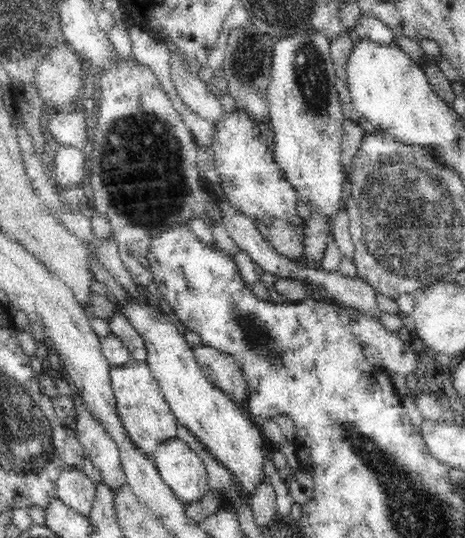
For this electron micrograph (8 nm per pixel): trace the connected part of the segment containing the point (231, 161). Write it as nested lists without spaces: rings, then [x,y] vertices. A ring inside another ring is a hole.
[[[242,110],[224,112],[220,118],[213,123],[211,147],[215,151],[215,169],[221,178],[228,203],[248,216],[278,253],[291,260],[303,260],[304,220],[296,213],[296,192],[284,182],[275,162],[275,141],[271,125],[256,122]]]

